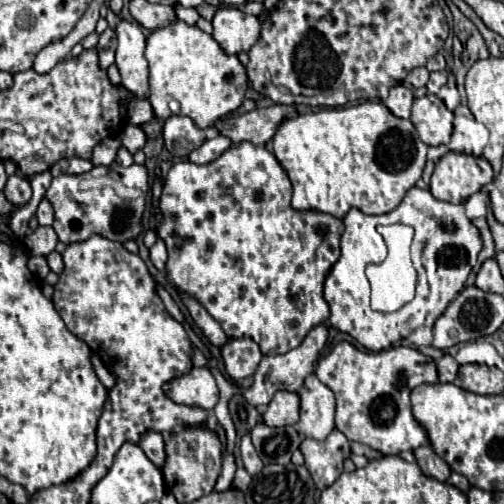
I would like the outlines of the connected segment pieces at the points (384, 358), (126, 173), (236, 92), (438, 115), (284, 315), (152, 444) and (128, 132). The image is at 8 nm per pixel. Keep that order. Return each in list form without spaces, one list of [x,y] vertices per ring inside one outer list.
[[[341,341],[333,347],[333,351],[317,363],[315,375],[321,383],[325,383],[337,399],[337,413],[335,413],[335,427],[349,439],[369,445],[373,451],[383,455],[399,455],[401,451],[417,449],[429,443],[427,431],[419,425],[411,411],[411,391],[423,383],[437,383],[437,369],[431,357],[425,357],[421,351],[413,347],[393,347],[377,353],[365,353],[353,347],[347,341]]]
[[[111,163],[107,167],[93,167],[85,175],[53,177],[45,197],[55,211],[53,229],[65,245],[87,241],[93,235],[123,243],[141,233],[141,215],[145,209],[147,191],[149,181],[145,167],[135,163],[131,167],[121,167],[119,163]]]
[[[177,21],[161,31],[153,31],[147,37],[145,57],[149,61],[149,103],[159,119],[187,115],[199,129],[205,129],[243,103],[247,87],[245,67],[237,57],[225,55],[217,41],[199,27]]]
[[[427,93],[425,97],[413,101],[411,123],[425,145],[441,145],[449,143],[453,131],[453,113],[437,95]]]
[[[241,143],[241,145],[233,145],[219,159],[215,159],[207,165],[195,165],[195,163],[189,163],[189,161],[175,163],[171,167],[171,171],[167,173],[159,207],[161,207],[163,221],[157,225],[157,235],[165,241],[167,253],[169,253],[169,259],[167,259],[165,271],[163,271],[167,281],[173,287],[177,287],[181,293],[197,299],[207,309],[207,313],[223,327],[223,331],[229,339],[249,337],[261,347],[263,355],[283,355],[283,353],[299,347],[301,341],[305,339],[305,335],[315,325],[325,323],[329,319],[329,305],[323,299],[323,281],[325,281],[327,273],[331,271],[331,267],[337,263],[337,259],[341,255],[339,239],[341,239],[341,233],[343,233],[343,221],[333,217],[333,215],[319,213],[319,211],[295,211],[291,207],[289,177],[283,171],[283,167],[279,165],[279,161],[275,159],[275,155],[271,151],[267,151],[265,147],[253,145],[253,143]]]
[[[149,431],[149,435],[145,435],[145,439],[141,439],[139,447],[155,463],[157,469],[163,469],[163,465],[165,465],[165,441],[163,441],[163,435],[157,435],[155,431]]]
[[[125,127],[121,131],[121,143],[131,155],[135,155],[137,151],[141,151],[145,147],[147,133],[141,127]]]

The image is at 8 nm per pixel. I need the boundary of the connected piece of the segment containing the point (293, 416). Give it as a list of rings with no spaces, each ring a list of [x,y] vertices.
[[[277,391],[263,413],[263,421],[269,427],[295,425],[297,419],[299,419],[299,395],[289,391]]]

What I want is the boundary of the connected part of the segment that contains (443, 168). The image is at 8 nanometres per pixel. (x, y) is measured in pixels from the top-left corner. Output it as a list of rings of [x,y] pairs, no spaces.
[[[449,151],[435,165],[429,191],[439,201],[463,203],[467,197],[491,183],[491,179],[493,169],[487,159]]]

